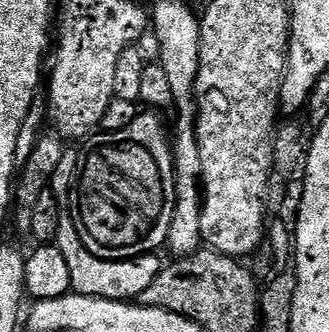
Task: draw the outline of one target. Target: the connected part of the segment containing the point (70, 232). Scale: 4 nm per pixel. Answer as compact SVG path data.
M63 166L56 169L49 178L50 191L54 195L56 204L59 205L59 229L53 244L61 250L65 258L65 266L69 268L71 292L76 296L92 296L102 300L138 301L139 296L149 288L153 278L157 278L157 274L165 266L164 261L159 261L158 255L155 254L134 256L132 260L97 258L97 254L93 254L87 249L85 242L81 242L81 234L77 234L77 226L71 216L71 185L68 169Z

